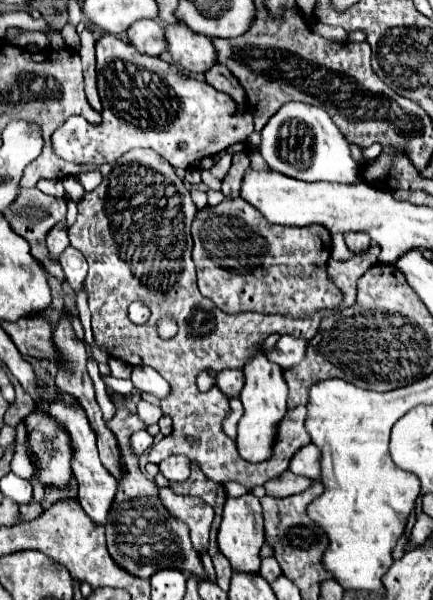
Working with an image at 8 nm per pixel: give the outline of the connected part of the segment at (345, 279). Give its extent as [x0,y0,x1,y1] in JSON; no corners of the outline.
[328,255,376,309]

